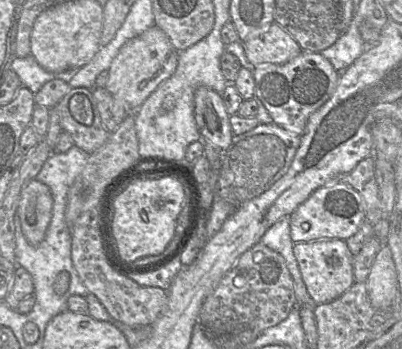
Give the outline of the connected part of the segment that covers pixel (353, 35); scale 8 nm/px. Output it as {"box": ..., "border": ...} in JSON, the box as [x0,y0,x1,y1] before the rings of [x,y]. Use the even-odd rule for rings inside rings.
{"box":[320,17,365,71],"border":[[[354,17],[336,42],[320,53],[331,62],[337,71],[344,71],[363,52],[365,52],[365,42],[360,35],[357,21]]]}

